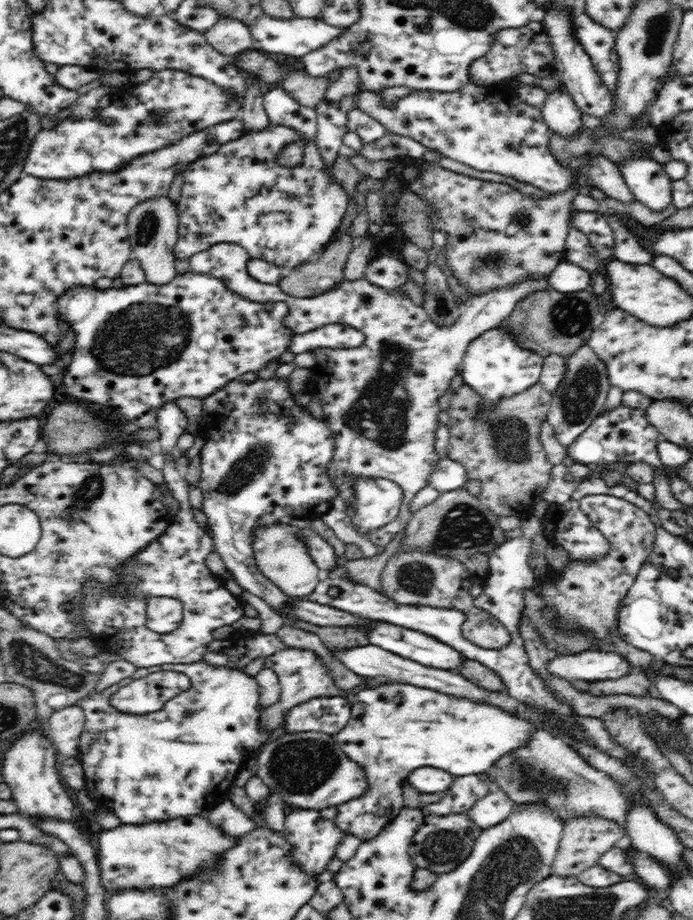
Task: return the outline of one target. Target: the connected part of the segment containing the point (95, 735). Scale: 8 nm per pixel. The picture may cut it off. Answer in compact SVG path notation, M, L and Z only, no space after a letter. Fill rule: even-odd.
M204 660L190 664L137 668L131 677L113 684L103 692L82 698L77 705L82 707L85 721L77 757L84 769L87 793L96 800L100 809L112 811L118 816L121 824L141 825L204 815L215 805L228 800L228 792L235 784L236 774L270 738L270 732L260 725L260 714L265 708L260 705L259 699L260 687L255 677L246 674L243 669L210 665ZM159 671L185 674L191 682L188 690L168 700L159 711L148 714L126 714L110 704L112 694L116 694L119 687Z

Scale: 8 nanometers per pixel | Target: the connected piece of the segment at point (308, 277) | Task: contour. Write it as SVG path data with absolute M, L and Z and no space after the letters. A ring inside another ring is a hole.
M348 234L332 240L315 259L292 267L279 280L280 288L294 297L313 297L334 288L345 278L343 270L355 240Z

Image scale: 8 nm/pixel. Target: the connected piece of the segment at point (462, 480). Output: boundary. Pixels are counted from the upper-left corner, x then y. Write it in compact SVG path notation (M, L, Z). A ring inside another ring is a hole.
M440 460L434 468L429 479L429 486L444 492L463 489L467 483L467 472L464 465L456 460Z

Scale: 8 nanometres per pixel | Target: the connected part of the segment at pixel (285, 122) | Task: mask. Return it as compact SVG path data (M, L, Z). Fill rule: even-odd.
M272 88L263 94L263 105L269 122L297 130L303 140L313 140L317 132L315 108L302 106L289 92Z

